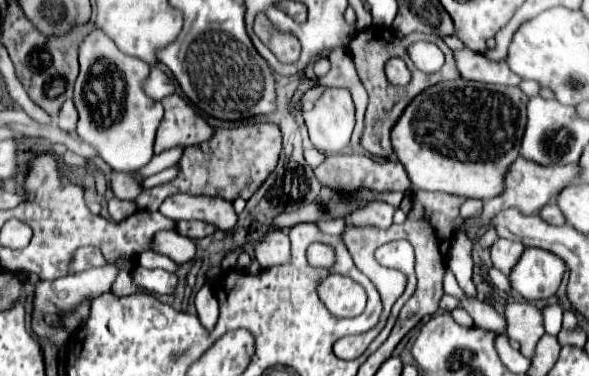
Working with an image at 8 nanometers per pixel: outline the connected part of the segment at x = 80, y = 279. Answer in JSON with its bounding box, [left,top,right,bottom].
[31,263,119,351]

